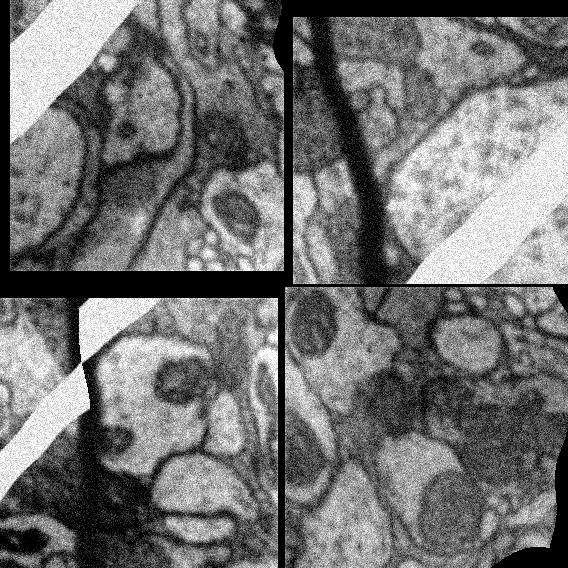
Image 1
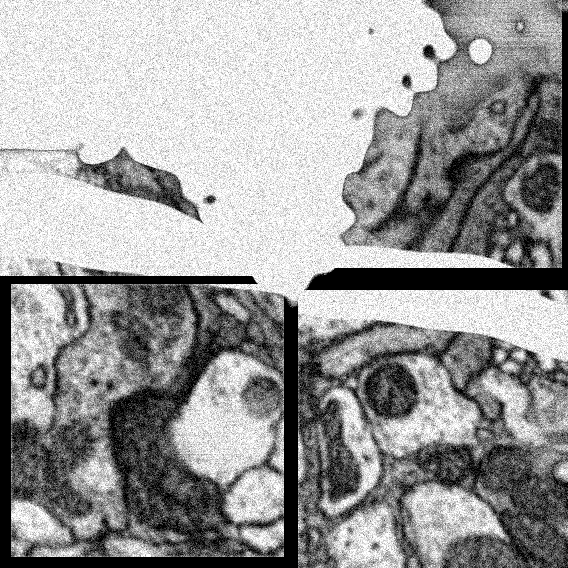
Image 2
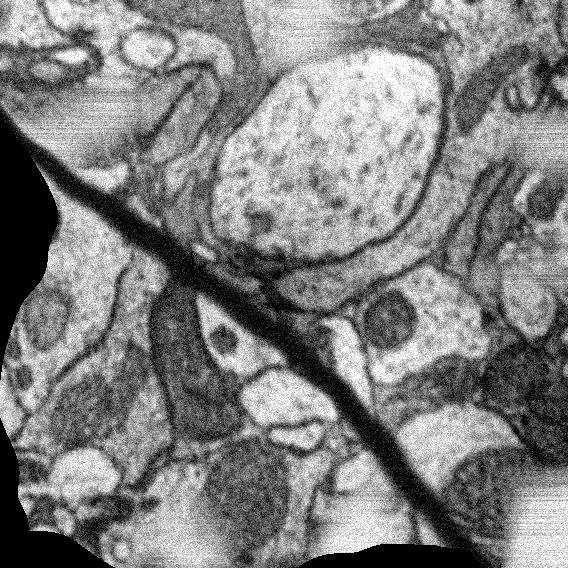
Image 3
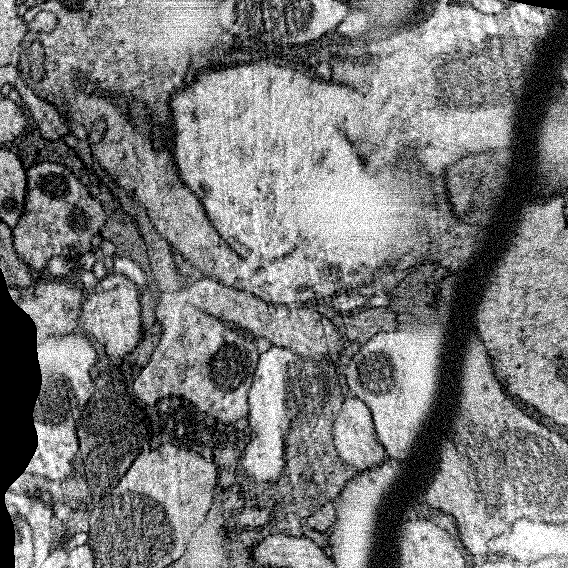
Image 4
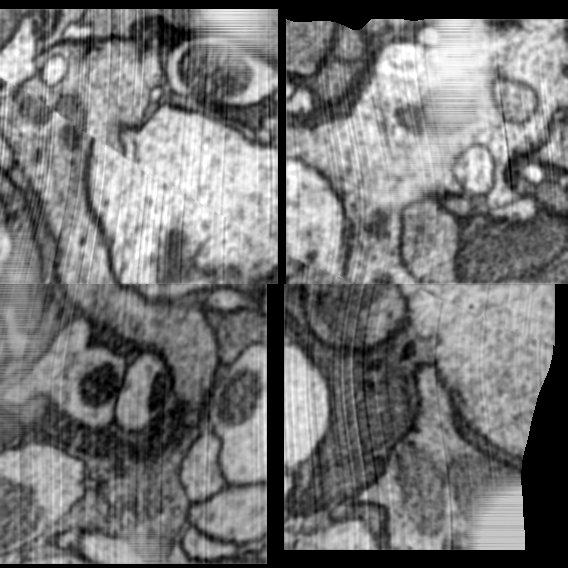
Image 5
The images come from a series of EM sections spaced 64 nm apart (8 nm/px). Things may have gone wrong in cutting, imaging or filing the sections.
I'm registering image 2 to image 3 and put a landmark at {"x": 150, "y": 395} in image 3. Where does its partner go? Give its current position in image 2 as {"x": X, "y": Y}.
{"x": 95, "y": 470}

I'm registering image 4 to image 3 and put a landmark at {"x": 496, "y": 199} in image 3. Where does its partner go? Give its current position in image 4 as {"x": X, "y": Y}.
{"x": 123, "y": 217}

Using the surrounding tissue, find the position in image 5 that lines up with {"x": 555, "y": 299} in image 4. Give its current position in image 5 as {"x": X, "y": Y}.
{"x": 512, "y": 345}

